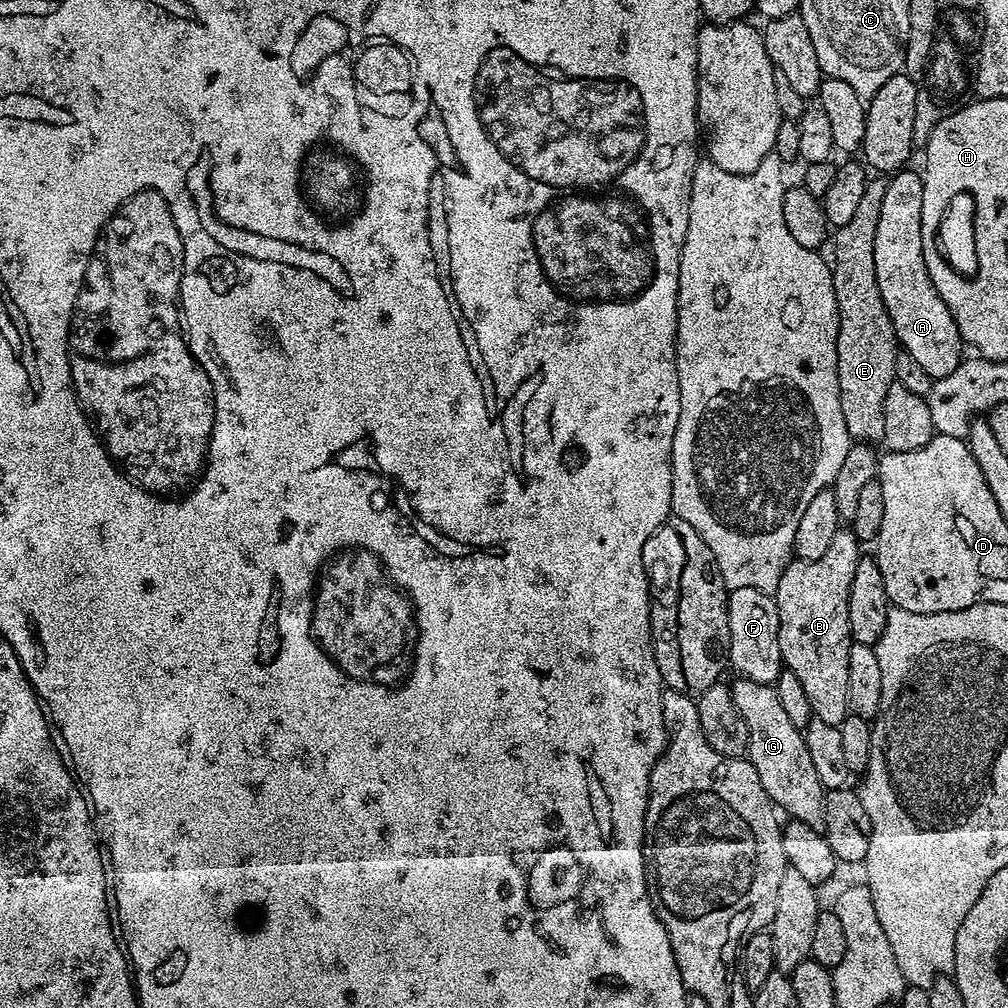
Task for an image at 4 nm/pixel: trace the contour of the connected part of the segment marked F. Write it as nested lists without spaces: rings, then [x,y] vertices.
[[[733,588],[728,594],[728,659],[732,668],[745,680],[775,685],[782,667],[778,646],[778,614],[775,599],[757,588]]]

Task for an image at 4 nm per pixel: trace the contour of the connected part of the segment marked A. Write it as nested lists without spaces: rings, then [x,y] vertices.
[[[901,170],[888,180],[885,198],[874,234],[874,265],[878,274],[878,290],[886,302],[897,345],[926,370],[933,380],[950,374],[961,362],[966,345],[954,322],[954,314],[942,302],[930,274],[926,270],[922,250],[922,186],[924,177],[919,171]]]

